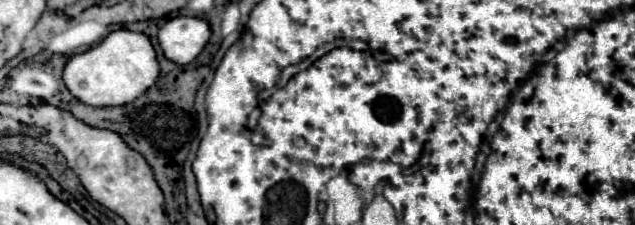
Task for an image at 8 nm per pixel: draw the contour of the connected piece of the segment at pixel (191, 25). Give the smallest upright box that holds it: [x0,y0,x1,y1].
[159,17,211,65]

